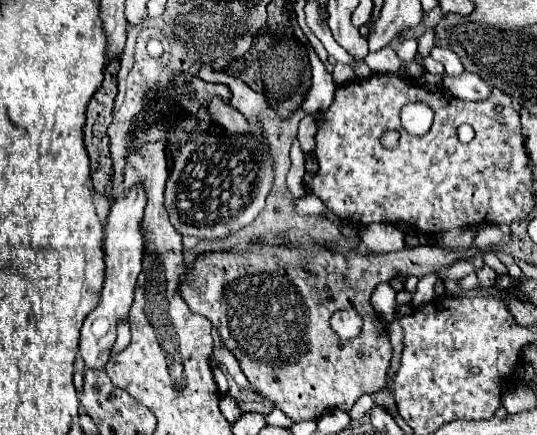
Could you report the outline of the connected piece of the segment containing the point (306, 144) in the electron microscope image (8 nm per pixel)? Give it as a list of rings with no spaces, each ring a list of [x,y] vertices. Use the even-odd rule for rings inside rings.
[[[306,115],[298,127],[298,141],[304,153],[314,151],[314,133],[316,133],[316,121],[312,115]]]

